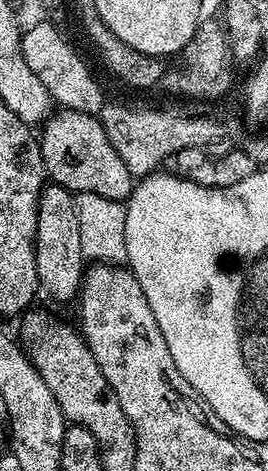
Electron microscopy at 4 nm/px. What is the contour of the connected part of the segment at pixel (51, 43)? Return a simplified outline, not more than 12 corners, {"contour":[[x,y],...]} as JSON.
{"contour":[[60,29],[23,31],[28,68],[61,109],[99,115],[104,96]]}

